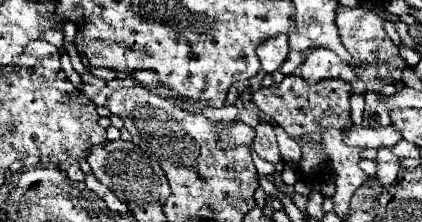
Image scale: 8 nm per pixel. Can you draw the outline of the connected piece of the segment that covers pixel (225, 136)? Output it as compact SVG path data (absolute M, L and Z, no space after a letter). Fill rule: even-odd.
M235 122L231 128L225 128L225 130L217 130L217 138L227 144L245 144L245 146L251 146L253 138L255 138L255 130L251 126L247 126L245 122Z

